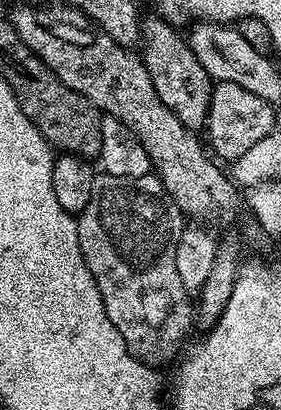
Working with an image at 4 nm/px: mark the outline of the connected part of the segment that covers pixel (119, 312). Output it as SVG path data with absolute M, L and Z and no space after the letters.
M153 172L140 178L100 173L93 184L93 196L89 196L89 204L85 204L77 221L85 264L101 292L101 300L105 304L105 312L109 312L109 320L113 320L113 328L121 332L131 355L156 368L163 368L166 362L174 363L188 341L187 329L191 330L193 326L193 298L187 293L185 284L181 284L181 276L177 272L177 244L185 225L183 211L177 208Z

